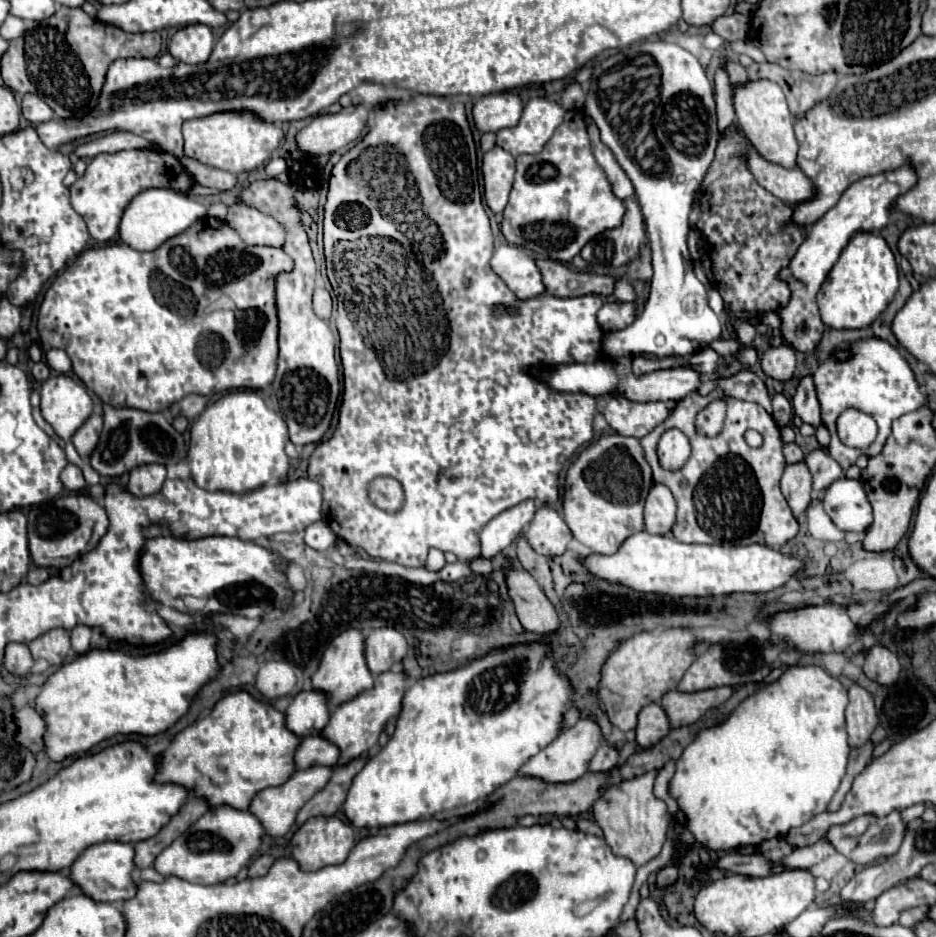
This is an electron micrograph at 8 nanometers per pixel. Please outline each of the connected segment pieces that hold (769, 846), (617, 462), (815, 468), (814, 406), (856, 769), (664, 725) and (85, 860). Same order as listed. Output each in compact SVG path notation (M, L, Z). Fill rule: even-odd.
M777 836L777 838L769 838L769 840L761 842L761 844L759 844L759 850L761 850L767 858L777 860L777 858L783 858L785 854L789 854L789 850L793 850L793 846L789 846L781 836Z
M609 434L587 446L565 476L563 514L573 536L597 554L615 554L621 542L643 526L643 502L653 486L651 468L637 438Z
M817 448L813 450L807 458L805 458L811 474L813 474L813 488L821 490L827 488L831 482L835 482L837 478L841 478L843 468L829 456L827 450Z
M813 376L801 378L797 392L793 396L793 410L807 424L813 424L813 426L821 424L821 408L819 408Z
M867 740L863 746L859 748L853 748L851 754L849 754L849 764L847 764L847 774L843 776L841 780L841 786L837 788L837 794L833 796L833 800L829 802L827 810L837 810L845 798L845 794L851 790L851 784L855 780L855 776L865 768L865 764L871 760L871 754L873 754L873 744Z
M647 704L641 714L639 714L639 724L637 724L637 744L641 748L649 748L657 744L661 738L665 738L671 732L669 718L661 704Z
M101 842L97 846L91 846L71 866L73 882L77 882L85 894L97 898L99 902L129 900L137 892L137 882L133 880L133 870L135 870L133 858L135 858L135 846L127 842Z

